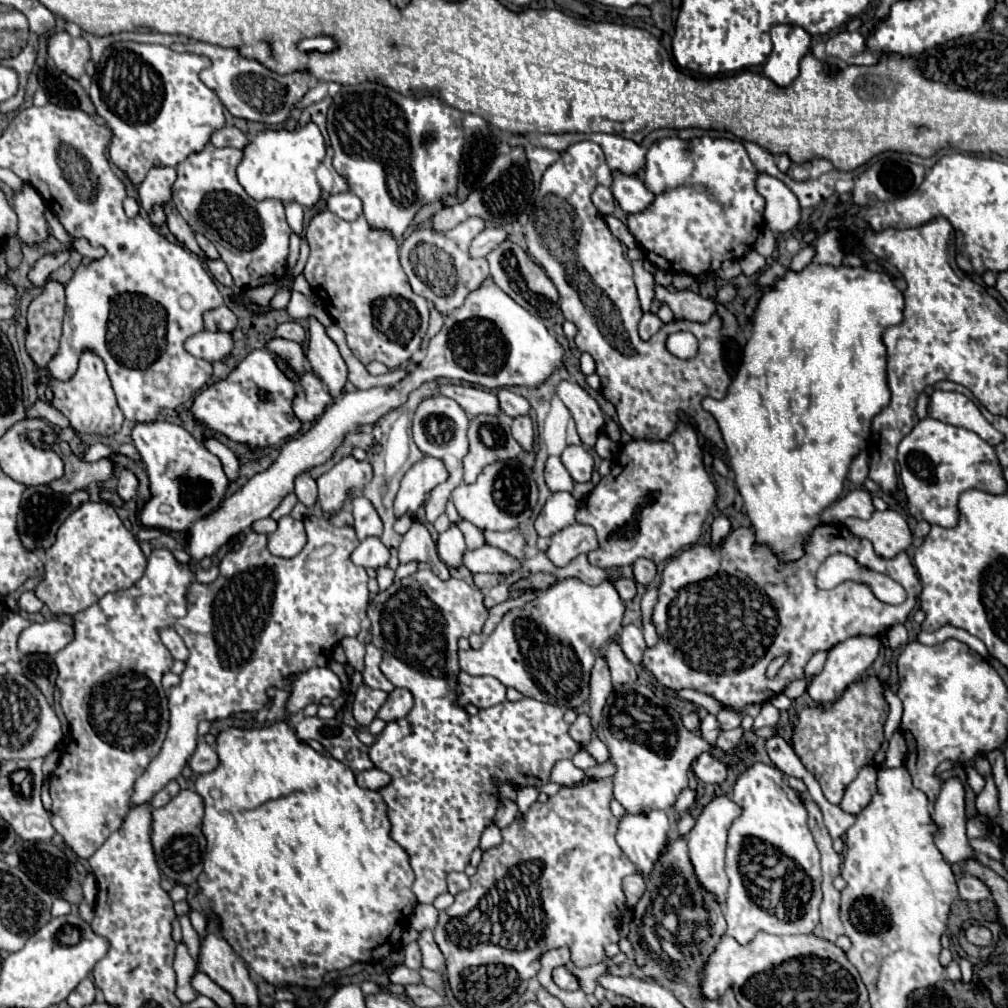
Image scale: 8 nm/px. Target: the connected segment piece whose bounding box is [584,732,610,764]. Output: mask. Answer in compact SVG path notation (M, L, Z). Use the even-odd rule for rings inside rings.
M594 732L592 742L590 742L590 744L586 744L584 748L586 748L586 750L588 750L596 760L598 760L598 764L606 762L606 760L608 760L608 756L610 756L610 754L608 754L608 748L598 740L598 734L596 734L596 732Z

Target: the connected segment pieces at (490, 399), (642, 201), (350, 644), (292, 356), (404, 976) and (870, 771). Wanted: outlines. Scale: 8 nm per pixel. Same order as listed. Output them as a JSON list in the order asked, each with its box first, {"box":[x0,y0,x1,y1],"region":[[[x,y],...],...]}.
[{"box":[438,384,500,418],"region":[[[446,384],[438,388],[442,396],[448,396],[456,400],[468,414],[468,418],[476,418],[480,414],[490,414],[490,416],[500,416],[500,404],[494,392],[488,392],[484,388],[474,388],[468,384]]]},{"box":[612,174,654,214],"region":[[[614,174],[612,194],[626,214],[638,214],[650,208],[654,194],[644,186],[640,178],[626,178],[626,174]]]},{"box":[340,638,364,672],"region":[[[344,638],[340,644],[342,644],[342,648],[344,648],[346,656],[348,656],[348,664],[354,670],[362,672],[364,670],[364,644],[358,642],[356,638]]]},{"box":[268,338,306,374],"region":[[[272,338],[268,342],[268,350],[276,352],[280,358],[284,358],[294,368],[296,374],[304,374],[306,372],[306,354],[304,354],[300,344],[286,342],[282,338]]]},{"box":[390,964,422,986],"region":[[[402,964],[402,966],[396,966],[396,968],[392,970],[390,982],[392,982],[392,984],[408,986],[408,984],[420,984],[422,978],[420,978],[420,974],[418,974],[416,970],[410,970],[410,968],[406,968],[406,966]]]},{"box":[840,766,876,814],"region":[[[864,766],[858,772],[856,780],[846,788],[840,808],[848,814],[860,814],[870,804],[874,790],[876,790],[876,768]]]}]

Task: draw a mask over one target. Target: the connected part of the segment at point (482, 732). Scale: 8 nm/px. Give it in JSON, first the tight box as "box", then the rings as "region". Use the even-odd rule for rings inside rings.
{"box":[368,568,580,904],"region":[[[420,568],[408,578],[394,580],[386,592],[378,592],[368,608],[368,618],[372,622],[372,644],[382,650],[382,674],[396,688],[406,688],[414,696],[410,714],[404,720],[388,722],[384,732],[376,736],[376,744],[370,748],[370,760],[378,770],[392,776],[392,784],[380,790],[388,804],[388,818],[392,824],[390,836],[410,854],[410,864],[416,872],[414,894],[418,902],[430,904],[436,896],[448,892],[448,872],[464,872],[484,828],[494,822],[500,802],[498,784],[508,782],[514,788],[538,788],[550,780],[552,766],[558,760],[572,758],[580,750],[580,744],[570,738],[570,726],[564,722],[558,706],[522,698],[518,702],[504,700],[492,706],[492,710],[480,710],[476,716],[468,716],[468,712],[456,704],[460,674],[458,638],[480,634],[488,618],[478,588],[456,578],[444,582],[430,568]]]}

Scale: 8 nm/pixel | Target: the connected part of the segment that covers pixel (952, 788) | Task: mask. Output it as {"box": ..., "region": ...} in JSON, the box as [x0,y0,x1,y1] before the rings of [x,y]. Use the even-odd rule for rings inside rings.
{"box":[932,778,978,864],"region":[[[950,778],[942,784],[942,790],[932,808],[938,834],[934,838],[936,848],[948,864],[964,864],[966,860],[978,860],[978,854],[970,846],[966,836],[964,816],[964,786],[958,778]]]}

